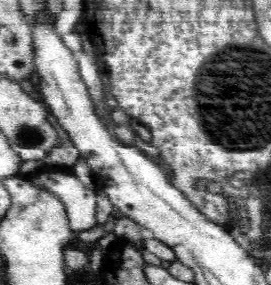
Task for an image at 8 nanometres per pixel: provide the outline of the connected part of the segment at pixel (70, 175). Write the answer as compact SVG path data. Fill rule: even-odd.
M45 163L26 176L30 185L52 193L65 206L71 231L81 232L96 225L96 189L86 187L72 171Z

